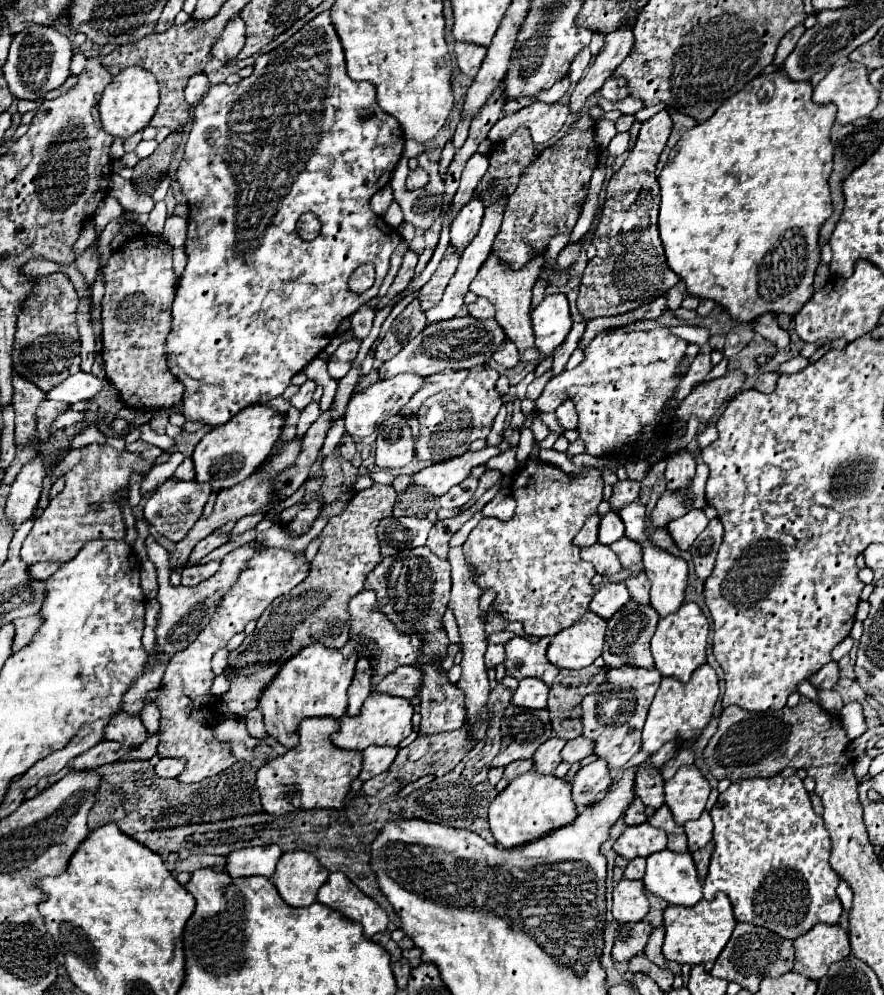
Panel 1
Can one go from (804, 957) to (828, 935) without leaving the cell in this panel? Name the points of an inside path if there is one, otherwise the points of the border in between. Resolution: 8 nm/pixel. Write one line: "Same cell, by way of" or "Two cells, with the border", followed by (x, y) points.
Same cell, by way of (817, 946)

